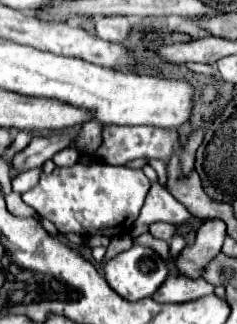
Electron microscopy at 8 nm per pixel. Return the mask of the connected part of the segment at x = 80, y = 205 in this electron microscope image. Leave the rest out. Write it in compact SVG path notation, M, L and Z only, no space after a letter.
M80 163L72 167L56 167L50 175L42 173L38 185L22 195L24 203L34 207L44 219L50 219L60 233L80 233L116 237L130 233L134 221L140 215L146 193L150 189L148 177L140 169L114 167L106 163L94 163L84 167Z

